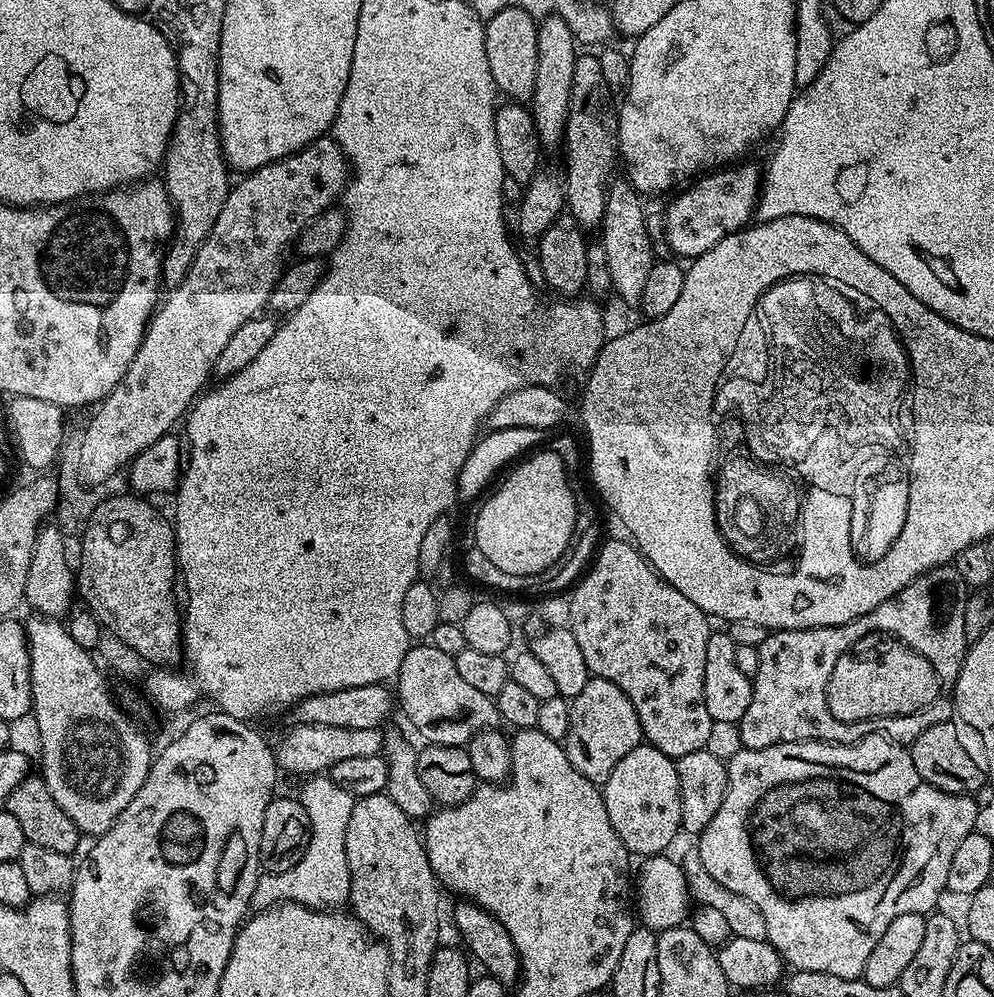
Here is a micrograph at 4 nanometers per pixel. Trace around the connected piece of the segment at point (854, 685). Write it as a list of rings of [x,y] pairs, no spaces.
[[[873,634],[854,642],[852,649],[842,654],[842,658],[838,658],[838,666],[834,666],[834,674],[830,674],[830,682],[826,686],[826,702],[830,714],[834,714],[834,718],[838,718],[841,725],[848,726],[858,723],[859,720],[879,721],[885,716],[912,716],[935,704],[941,695],[940,691],[942,685],[936,667],[928,661],[927,656],[916,652],[895,636]]]

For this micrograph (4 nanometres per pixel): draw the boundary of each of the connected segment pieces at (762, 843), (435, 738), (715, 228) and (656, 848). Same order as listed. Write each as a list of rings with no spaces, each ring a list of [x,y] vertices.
[[[883,734],[868,736],[865,740],[854,741],[853,744],[799,740],[797,744],[775,744],[762,750],[741,747],[739,751],[726,760],[726,798],[722,798],[722,806],[718,806],[718,814],[714,814],[710,826],[706,826],[706,830],[698,836],[702,866],[706,866],[710,878],[714,878],[718,886],[726,886],[726,890],[734,890],[734,894],[742,894],[742,898],[758,906],[762,918],[766,918],[767,941],[779,950],[785,965],[797,972],[835,974],[837,978],[851,980],[863,977],[870,950],[878,946],[878,938],[886,934],[886,926],[890,926],[894,918],[915,912],[928,914],[939,905],[936,903],[939,902],[940,895],[945,895],[946,874],[950,874],[950,862],[954,862],[954,850],[958,850],[962,838],[974,831],[975,799],[959,792],[943,792],[941,788],[926,782],[914,766],[911,751],[905,745],[895,744]]]
[[[413,643],[409,647],[406,658],[402,660],[400,672],[394,677],[394,692],[398,697],[398,708],[404,711],[404,716],[425,736],[428,744],[441,744],[442,746],[454,746],[463,748],[472,741],[483,728],[495,728],[501,723],[500,715],[496,709],[495,699],[482,690],[474,690],[474,686],[468,685],[458,674],[456,657],[450,654],[442,654],[432,643]]]
[[[744,163],[709,171],[680,190],[685,192],[677,191],[671,197],[673,200],[669,202],[668,209],[664,212],[664,240],[668,243],[669,250],[673,252],[671,253],[673,257],[701,256],[706,254],[706,250],[718,246],[722,238],[749,227],[756,204],[760,200],[762,172],[754,165]]]
[[[641,742],[637,748],[630,750],[614,770],[610,770],[610,778],[602,785],[604,793],[604,805],[606,814],[610,814],[610,826],[618,834],[618,838],[624,843],[629,853],[640,855],[640,858],[659,856],[667,853],[672,844],[676,832],[681,831],[680,826],[680,783],[678,782],[678,770],[676,760],[673,757],[662,754],[662,750],[652,747],[647,742]]]

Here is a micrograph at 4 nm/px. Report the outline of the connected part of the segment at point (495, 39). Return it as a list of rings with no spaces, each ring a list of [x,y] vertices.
[[[524,8],[498,10],[498,14],[487,17],[484,24],[486,62],[490,62],[490,74],[501,97],[512,102],[531,101],[534,94],[534,74],[538,74],[538,27],[537,17]]]

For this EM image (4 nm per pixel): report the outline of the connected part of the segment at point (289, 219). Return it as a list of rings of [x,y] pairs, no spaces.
[[[325,134],[293,156],[262,166],[229,187],[226,202],[222,202],[222,210],[218,214],[218,222],[214,222],[214,230],[210,230],[202,242],[186,278],[182,278],[180,285],[167,293],[165,300],[163,297],[148,322],[132,365],[118,386],[114,386],[112,393],[105,396],[93,411],[97,412],[93,414],[80,440],[80,457],[76,460],[80,467],[79,479],[85,485],[106,483],[120,467],[123,469],[131,465],[139,452],[173,431],[176,419],[180,415],[181,419],[201,395],[208,375],[213,375],[218,354],[222,354],[226,342],[234,338],[238,326],[265,311],[270,294],[286,268],[284,251],[297,243],[300,232],[315,216],[341,199],[349,175],[350,165],[344,158],[343,150],[331,135]]]

